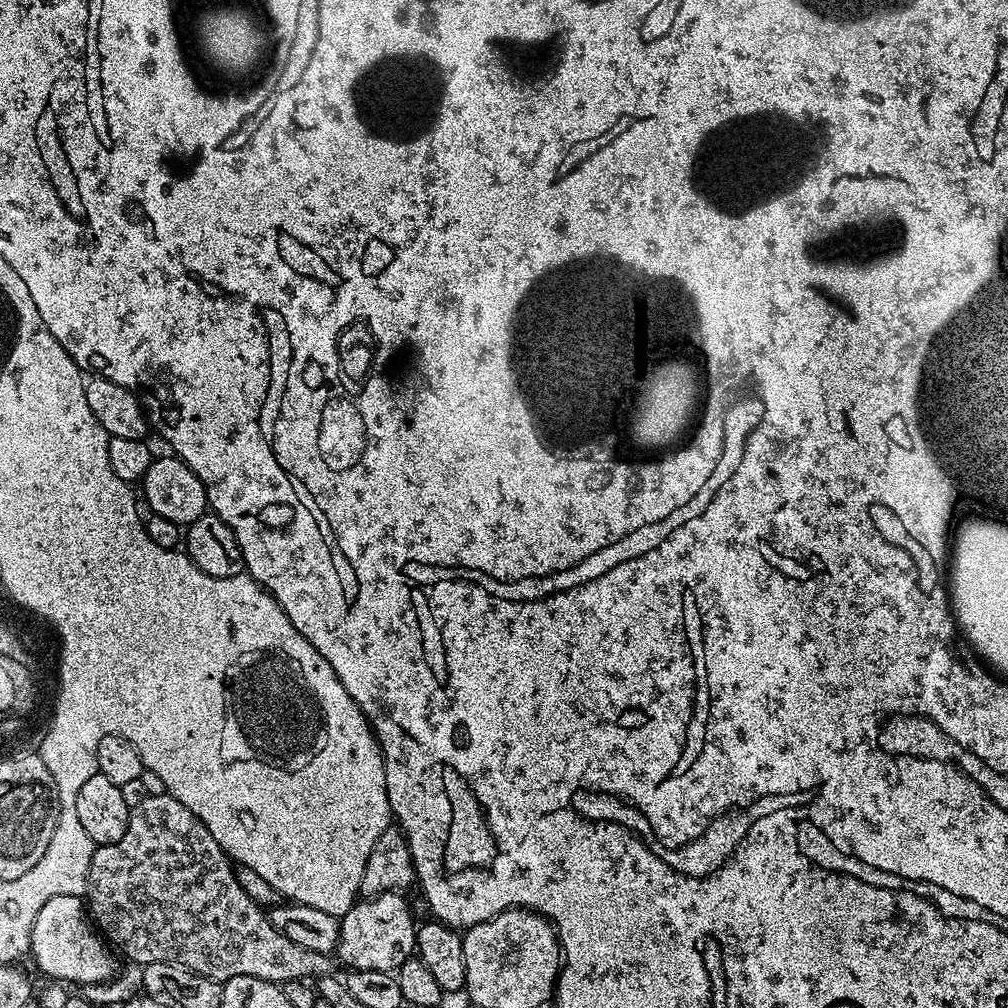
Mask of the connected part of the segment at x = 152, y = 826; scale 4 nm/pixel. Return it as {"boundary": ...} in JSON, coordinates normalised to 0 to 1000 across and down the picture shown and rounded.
{"boundary":[[[168,789],[144,791],[138,800],[129,803],[125,827],[121,827],[121,831],[117,831],[115,837],[100,837],[96,840],[95,846],[89,851],[85,900],[92,918],[101,926],[104,934],[120,949],[123,947],[124,953],[140,958],[149,954],[169,954],[182,960],[188,960],[190,964],[195,964],[197,968],[203,968],[215,974],[237,968],[247,968],[267,972],[268,975],[276,977],[280,977],[283,972],[305,973],[309,970],[308,968],[311,970],[328,968],[335,960],[334,953],[328,947],[315,946],[312,942],[304,942],[304,938],[296,938],[296,935],[288,935],[288,931],[284,931],[270,918],[266,905],[249,894],[247,888],[236,877],[231,854],[226,846],[220,843],[220,839],[216,839],[216,835],[212,835],[212,827],[208,827],[208,823],[204,823],[202,816],[191,806],[185,804],[185,800],[181,800],[181,796],[177,796],[177,792]]]}

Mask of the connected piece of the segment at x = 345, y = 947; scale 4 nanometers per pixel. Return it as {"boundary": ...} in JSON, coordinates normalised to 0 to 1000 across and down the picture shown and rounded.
{"boundary":[[[392,884],[358,892],[343,908],[336,910],[337,933],[332,947],[340,959],[342,956],[342,961],[392,965],[399,954],[411,947],[415,913],[409,910],[408,899],[397,889],[400,888]]]}

